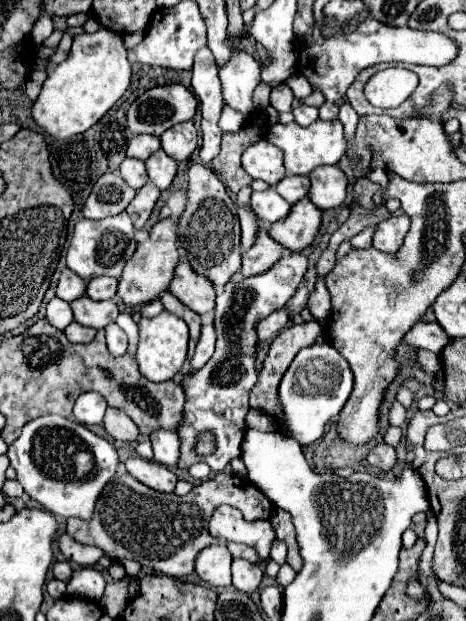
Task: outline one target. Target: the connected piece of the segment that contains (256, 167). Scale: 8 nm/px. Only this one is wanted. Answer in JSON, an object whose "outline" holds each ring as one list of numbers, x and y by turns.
{"outline":[[265,138,255,142,255,144,251,144,243,152,241,164,243,164,245,172,251,178,265,180,271,186,275,186,287,174,285,166,283,166,281,150,275,144,271,144,269,140,265,140]]}

